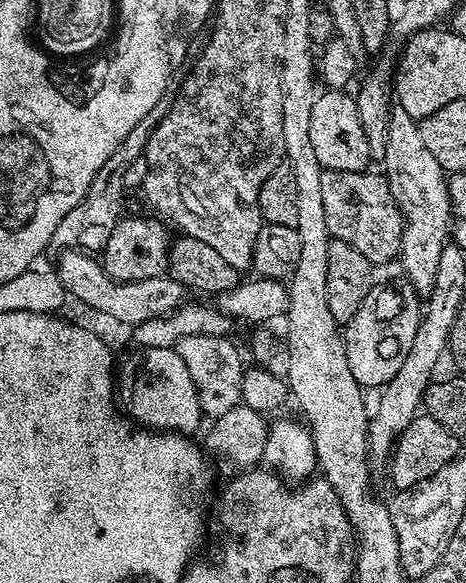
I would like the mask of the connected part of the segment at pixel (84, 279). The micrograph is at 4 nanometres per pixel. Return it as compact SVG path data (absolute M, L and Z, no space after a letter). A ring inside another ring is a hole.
M66 250L59 255L60 258L54 266L54 272L62 284L65 295L77 298L120 322L125 322L128 328L142 324L151 318L165 318L186 302L186 291L178 280L167 277L164 274L154 276L150 280L134 280L133 282L115 282L104 271L103 265L96 262L91 253L83 250Z

